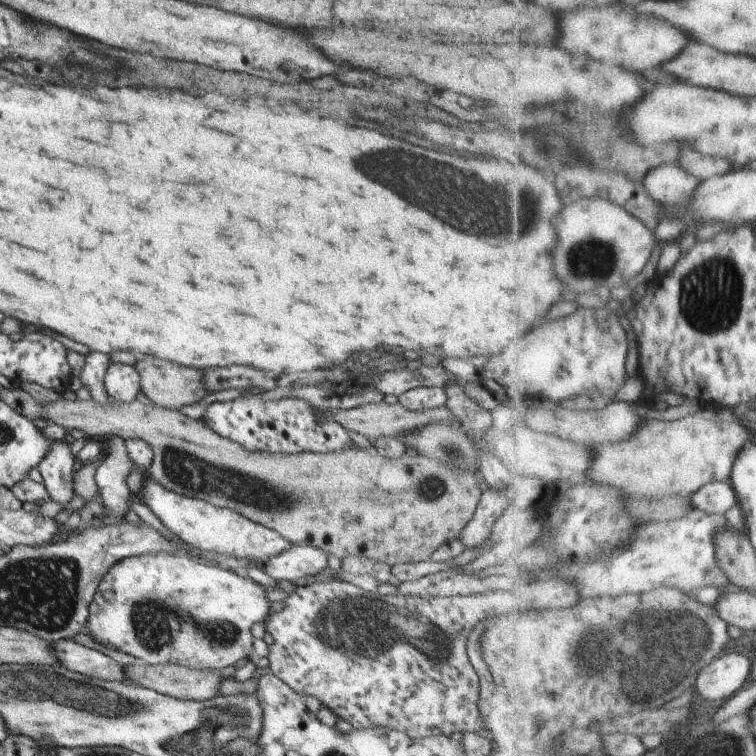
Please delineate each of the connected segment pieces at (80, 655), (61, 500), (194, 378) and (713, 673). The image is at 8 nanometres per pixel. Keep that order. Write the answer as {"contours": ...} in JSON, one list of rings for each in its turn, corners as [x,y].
{"contours":[[[[59,639],[50,643],[51,654],[57,658],[59,666],[101,681],[125,681],[122,667],[107,654],[71,639]]],[[[64,439],[51,440],[49,452],[36,466],[43,481],[42,485],[47,491],[48,500],[63,506],[60,518],[67,517],[71,513],[65,506],[74,496],[71,482],[74,459],[70,446]]],[[[138,356],[137,362],[133,366],[139,376],[140,391],[157,407],[178,411],[181,406],[199,402],[208,393],[205,390],[205,382],[201,380],[202,374],[199,374],[199,370],[177,366],[173,362],[159,360],[153,356]]],[[[729,652],[703,667],[696,675],[693,688],[697,689],[697,694],[704,701],[725,701],[751,681],[751,668],[753,662],[747,656],[739,652]]]]}

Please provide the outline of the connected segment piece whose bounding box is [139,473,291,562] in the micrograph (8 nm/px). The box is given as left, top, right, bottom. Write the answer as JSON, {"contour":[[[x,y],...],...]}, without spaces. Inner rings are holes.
{"contour":[[[144,475],[143,486],[139,490],[143,504],[151,510],[153,516],[181,542],[216,554],[225,554],[232,558],[265,561],[291,548],[291,542],[281,538],[278,533],[251,522],[248,518],[232,510],[211,506],[208,502],[175,494],[165,490],[156,480]]]}

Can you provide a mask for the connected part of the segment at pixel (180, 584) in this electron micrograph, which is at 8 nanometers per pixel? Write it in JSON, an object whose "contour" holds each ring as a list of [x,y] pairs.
{"contour":[[[155,552],[123,558],[123,560],[115,562],[115,564],[105,572],[105,576],[99,580],[99,584],[97,584],[97,590],[95,590],[95,594],[93,594],[93,598],[88,606],[85,636],[93,640],[93,642],[102,644],[107,648],[113,648],[124,654],[130,654],[131,656],[141,658],[141,660],[148,665],[172,664],[181,665],[191,670],[221,670],[226,666],[241,664],[245,658],[248,658],[249,654],[253,653],[253,646],[251,644],[253,637],[249,630],[253,624],[265,621],[268,614],[271,612],[269,609],[270,602],[267,600],[267,597],[265,597],[265,593],[259,583],[247,577],[241,577],[236,575],[233,571],[220,569],[215,565],[202,563],[185,554],[172,555],[167,552]]]}

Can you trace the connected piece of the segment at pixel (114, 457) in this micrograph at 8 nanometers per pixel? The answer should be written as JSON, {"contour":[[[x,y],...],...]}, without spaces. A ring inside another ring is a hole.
{"contour":[[[107,436],[107,456],[97,466],[94,474],[94,482],[101,497],[103,506],[103,522],[107,526],[125,522],[123,516],[131,511],[129,505],[129,489],[126,485],[126,477],[129,474],[133,462],[129,460],[125,450],[125,438],[119,436]]]}

